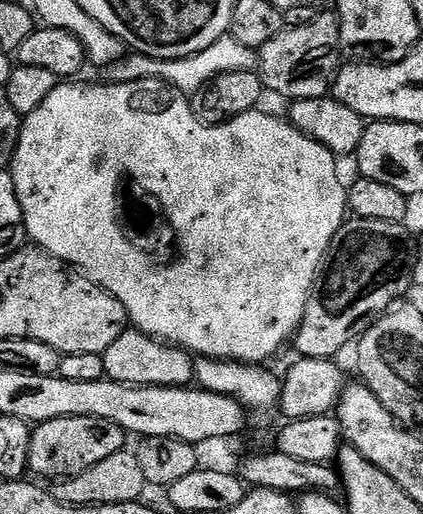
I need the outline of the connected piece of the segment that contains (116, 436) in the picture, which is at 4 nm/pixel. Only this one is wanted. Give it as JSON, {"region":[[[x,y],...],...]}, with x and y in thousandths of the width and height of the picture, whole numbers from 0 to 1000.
{"region":[[[142,811],[87,825],[78,842],[69,914],[109,932],[177,932],[217,912],[217,905],[236,905],[236,897],[265,889],[265,881],[284,881],[303,870],[303,848],[284,827],[227,811]]]}

